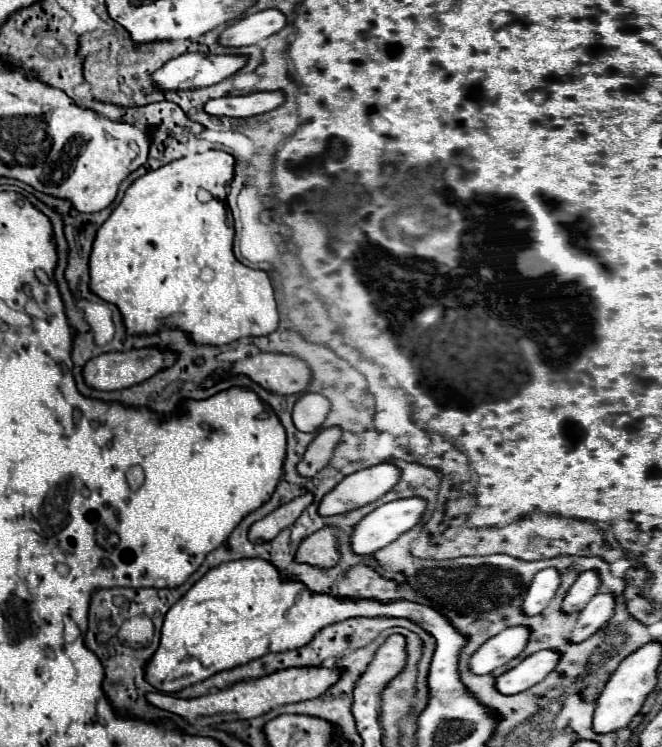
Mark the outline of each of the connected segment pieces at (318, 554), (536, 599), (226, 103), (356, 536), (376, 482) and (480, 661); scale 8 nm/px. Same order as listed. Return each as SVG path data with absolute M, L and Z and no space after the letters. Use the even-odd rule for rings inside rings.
M323 527L309 535L297 551L297 561L317 565L317 567L333 567L341 557L337 527Z
M549 567L549 569L543 569L535 575L535 579L531 581L529 585L529 591L525 595L525 601L523 601L523 611L527 615L537 615L541 613L549 601L553 599L553 595L557 593L561 585L561 575L557 569Z
M253 91L249 95L225 95L207 101L205 111L209 115L227 117L253 117L277 109L285 103L285 91Z
M409 497L385 503L363 517L353 531L351 547L359 555L373 555L381 547L393 543L405 531L413 529L427 507L423 497Z
M379 463L347 475L319 503L321 515L339 515L377 501L401 479L401 469L393 463Z
M515 625L497 633L475 651L475 655L471 657L471 671L483 675L501 665L507 665L525 649L525 645L529 643L529 635L531 629L527 625Z

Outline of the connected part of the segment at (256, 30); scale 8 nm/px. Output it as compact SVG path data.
M265 9L253 15L247 15L227 27L219 43L227 47L245 47L245 45L255 45L261 39L267 39L281 31L287 25L287 17L279 9Z

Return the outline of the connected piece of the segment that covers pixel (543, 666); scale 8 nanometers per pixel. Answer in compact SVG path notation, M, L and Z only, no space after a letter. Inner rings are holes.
M553 649L537 651L537 653L529 655L527 659L523 659L517 667L507 671L505 675L501 675L497 679L497 687L505 695L525 691L525 689L533 687L535 683L543 681L557 667L559 661L561 661L559 651L553 651Z

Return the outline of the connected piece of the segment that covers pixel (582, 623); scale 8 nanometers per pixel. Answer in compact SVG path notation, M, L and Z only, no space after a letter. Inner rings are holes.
M597 593L585 605L585 609L579 613L579 621L571 633L571 639L575 639L575 641L587 639L595 631L599 631L603 627L603 623L607 623L607 619L613 617L613 613L615 613L613 593Z

